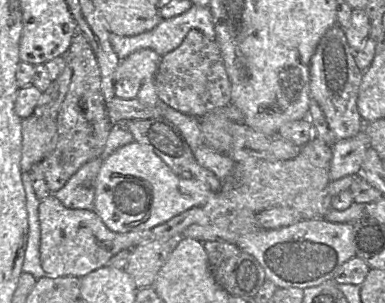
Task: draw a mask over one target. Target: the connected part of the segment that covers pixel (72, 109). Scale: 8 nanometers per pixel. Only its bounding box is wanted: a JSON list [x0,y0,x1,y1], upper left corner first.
[39,33,113,192]

